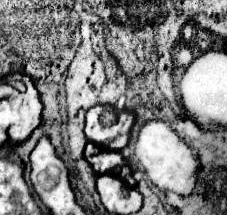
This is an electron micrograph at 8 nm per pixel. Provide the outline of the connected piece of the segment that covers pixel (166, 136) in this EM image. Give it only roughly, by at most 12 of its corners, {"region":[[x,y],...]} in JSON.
{"region":[[160,119],[138,131],[136,157],[158,189],[190,195],[198,155]]}

